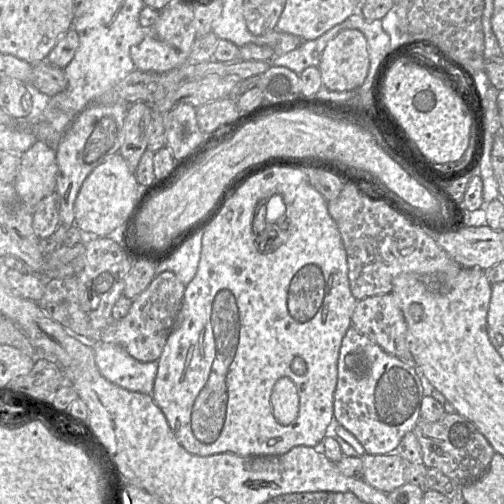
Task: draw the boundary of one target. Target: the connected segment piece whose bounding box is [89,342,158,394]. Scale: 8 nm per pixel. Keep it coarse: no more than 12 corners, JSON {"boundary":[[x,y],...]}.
{"boundary":[[93,344],[108,381],[152,394],[158,360],[138,361],[116,344]]}

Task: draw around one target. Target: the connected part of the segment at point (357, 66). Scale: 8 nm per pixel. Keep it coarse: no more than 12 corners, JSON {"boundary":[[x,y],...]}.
{"boundary":[[342,30],[322,52],[322,87],[359,90],[369,65],[368,44]]}

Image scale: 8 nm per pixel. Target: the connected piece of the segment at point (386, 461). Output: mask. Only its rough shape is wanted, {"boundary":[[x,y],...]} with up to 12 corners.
{"boundary":[[367,454],[363,480],[386,494],[406,483],[410,462]]}

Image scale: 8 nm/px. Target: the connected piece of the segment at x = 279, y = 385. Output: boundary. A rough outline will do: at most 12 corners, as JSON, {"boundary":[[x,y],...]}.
{"boundary":[[279,378],[271,393],[272,413],[283,425],[299,413],[296,385]]}

